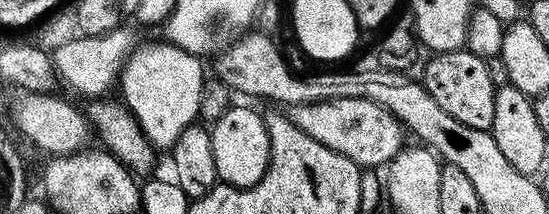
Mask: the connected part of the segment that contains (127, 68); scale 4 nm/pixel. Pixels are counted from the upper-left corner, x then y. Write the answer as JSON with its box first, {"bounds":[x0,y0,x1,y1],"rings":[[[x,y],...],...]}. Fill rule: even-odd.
{"bounds":[118,40,206,148],"rings":[[[160,40],[157,46],[137,45],[124,61],[124,69],[120,71],[118,79],[118,90],[124,93],[124,105],[132,111],[136,123],[153,147],[171,148],[181,132],[197,121],[198,96],[206,77],[206,71],[200,67],[200,62],[197,55],[188,54],[164,40]]]}

